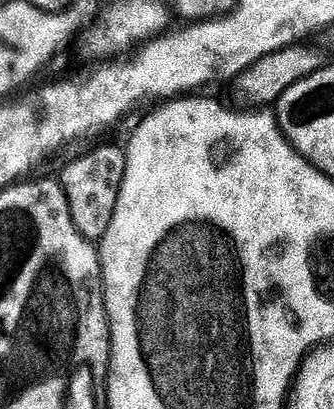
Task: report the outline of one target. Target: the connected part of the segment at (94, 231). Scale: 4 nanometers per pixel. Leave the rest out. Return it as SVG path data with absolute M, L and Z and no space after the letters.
M95 147L88 155L83 155L80 159L75 159L63 171L61 182L63 192L69 201L69 213L73 217L73 225L77 227L80 234L90 241L102 240L104 233L109 229L113 221L113 213L117 209L117 197L125 177L127 168L127 153L120 147Z

